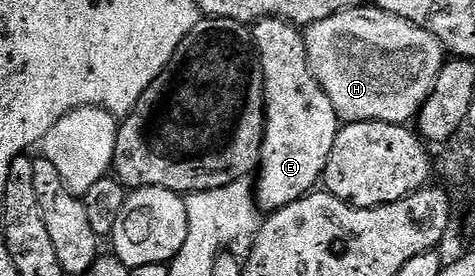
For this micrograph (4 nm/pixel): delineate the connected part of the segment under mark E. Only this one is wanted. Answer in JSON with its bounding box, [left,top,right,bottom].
[254,20,342,212]

